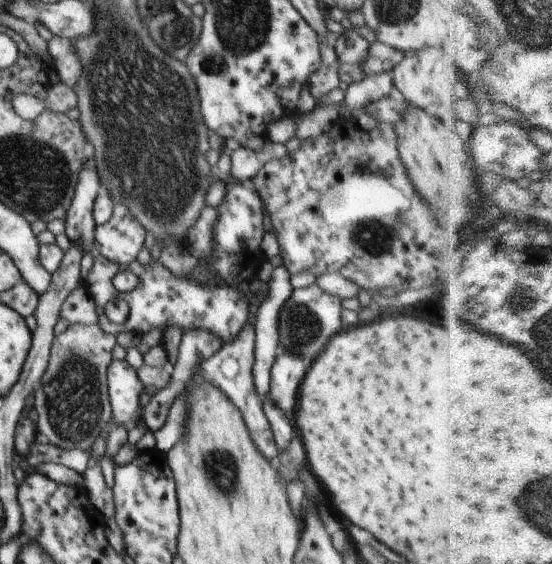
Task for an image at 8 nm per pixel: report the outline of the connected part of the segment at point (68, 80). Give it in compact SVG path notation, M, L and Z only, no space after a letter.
M52 35L48 40L48 52L52 55L54 60L52 66L55 66L60 80L66 85L71 85L77 92L76 82L81 74L82 67L70 39Z

